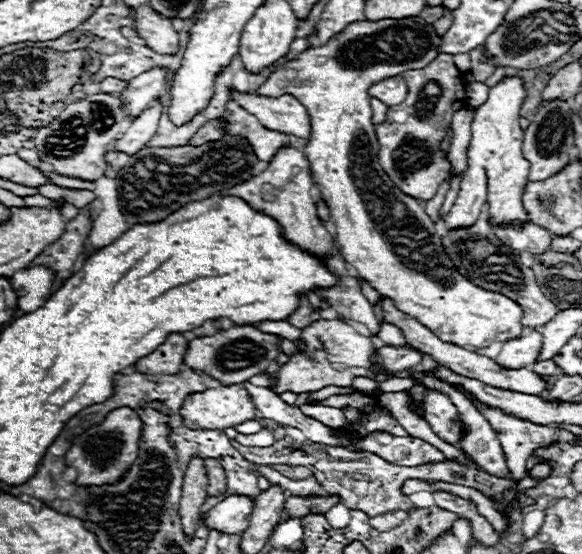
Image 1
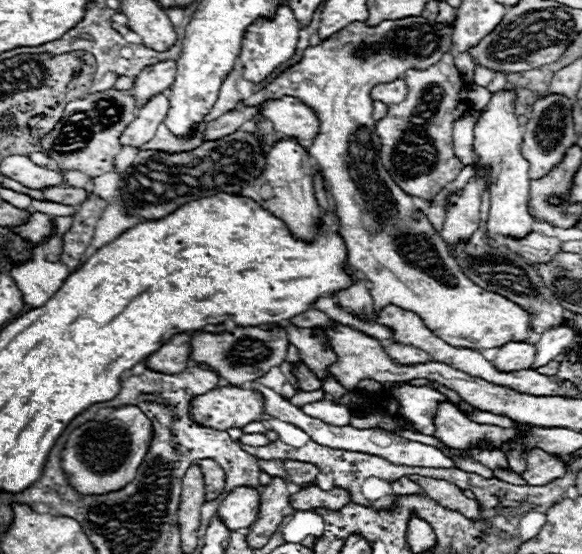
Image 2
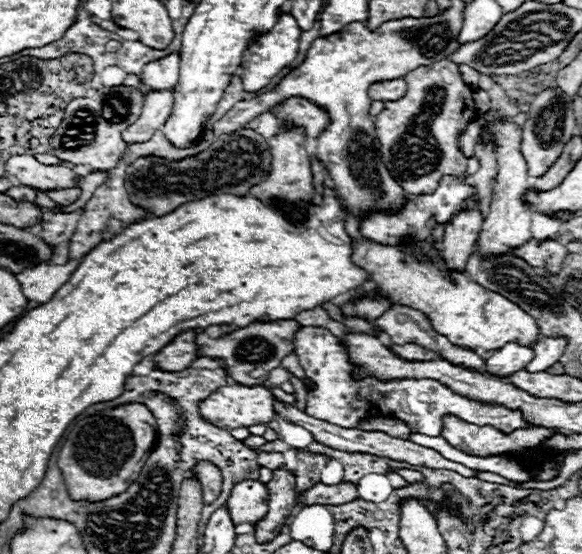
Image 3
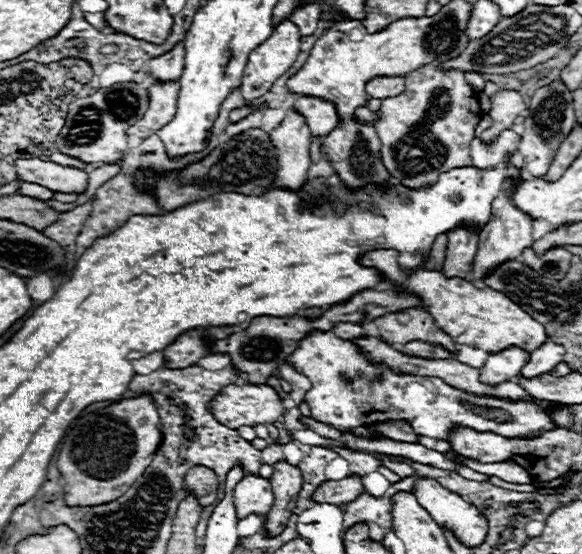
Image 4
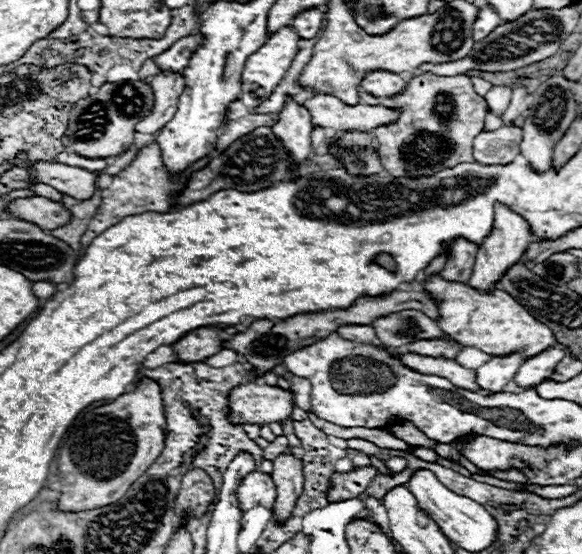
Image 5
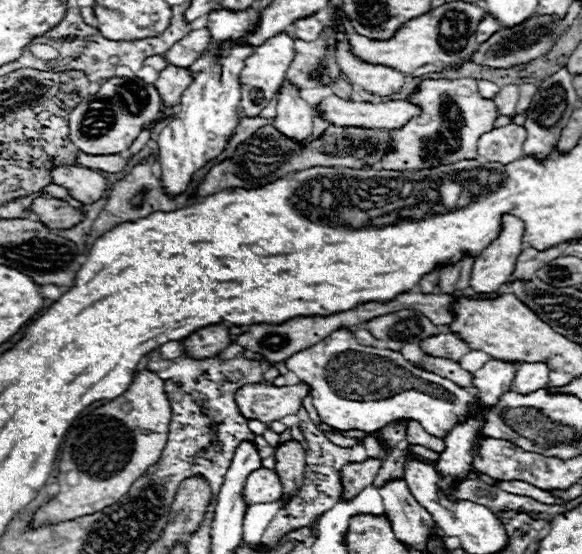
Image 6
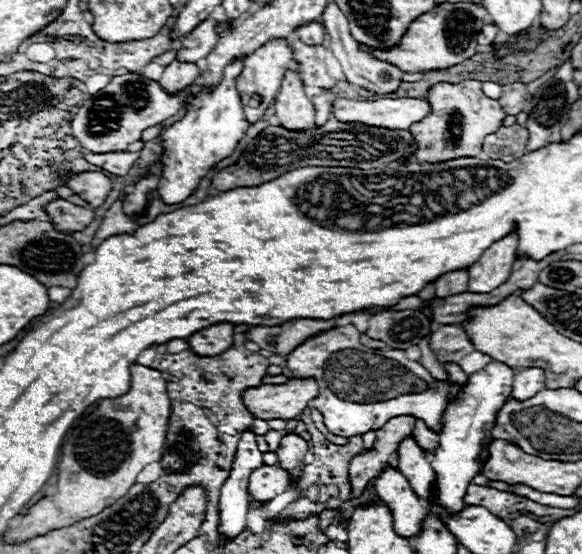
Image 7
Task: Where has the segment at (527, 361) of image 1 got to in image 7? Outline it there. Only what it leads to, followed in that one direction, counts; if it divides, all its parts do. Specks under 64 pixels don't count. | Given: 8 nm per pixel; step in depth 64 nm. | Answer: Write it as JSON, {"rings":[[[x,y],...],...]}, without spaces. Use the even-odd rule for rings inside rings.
{"rings":[[[490,362],[482,370],[470,374],[468,382],[460,386],[458,396],[452,398],[446,406],[442,430],[438,434],[438,448],[432,452],[432,468],[436,474],[432,500],[448,510],[448,514],[458,514],[466,506],[466,486],[470,486],[472,478],[482,472],[482,464],[488,458],[488,444],[494,440],[492,428],[496,426],[496,414],[510,398],[514,374],[516,370],[512,370],[510,366]]]}

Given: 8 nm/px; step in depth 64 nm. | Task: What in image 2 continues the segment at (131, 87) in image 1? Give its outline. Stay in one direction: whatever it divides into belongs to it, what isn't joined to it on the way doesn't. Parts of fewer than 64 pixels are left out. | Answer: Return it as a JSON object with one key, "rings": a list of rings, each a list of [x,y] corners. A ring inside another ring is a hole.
{"rings":[[[176,60],[158,62],[142,70],[142,74],[136,76],[136,84],[132,88],[132,94],[136,96],[136,106],[140,108],[154,94],[168,90],[174,84],[174,78],[176,78]]]}

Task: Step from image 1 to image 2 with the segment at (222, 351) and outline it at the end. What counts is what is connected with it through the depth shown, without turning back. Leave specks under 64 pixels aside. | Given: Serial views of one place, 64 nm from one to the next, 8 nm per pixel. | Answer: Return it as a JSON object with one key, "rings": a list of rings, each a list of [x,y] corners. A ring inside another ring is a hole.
{"rings":[[[246,326],[246,328],[234,328],[232,332],[224,334],[208,334],[208,332],[196,332],[192,338],[192,356],[190,360],[202,362],[204,366],[218,370],[218,374],[236,386],[246,386],[258,378],[262,378],[270,368],[280,366],[286,358],[290,340],[286,330],[272,328],[262,330],[258,326]]]}

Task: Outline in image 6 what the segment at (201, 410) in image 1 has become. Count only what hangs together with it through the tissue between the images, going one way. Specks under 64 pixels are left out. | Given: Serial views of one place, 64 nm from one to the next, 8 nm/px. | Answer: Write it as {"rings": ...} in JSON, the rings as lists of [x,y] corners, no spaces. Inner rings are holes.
{"rings":[[[254,384],[242,386],[238,390],[238,408],[242,416],[260,422],[282,420],[284,416],[296,414],[302,408],[302,400],[310,394],[310,384],[294,384],[294,386],[270,386],[270,384]]]}

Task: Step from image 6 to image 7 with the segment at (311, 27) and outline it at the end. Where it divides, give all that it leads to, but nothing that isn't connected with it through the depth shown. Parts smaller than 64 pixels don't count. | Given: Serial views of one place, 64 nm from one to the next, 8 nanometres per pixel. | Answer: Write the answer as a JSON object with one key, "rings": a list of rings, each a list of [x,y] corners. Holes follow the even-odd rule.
{"rings":[[[310,22],[306,26],[300,26],[294,34],[298,40],[306,42],[308,46],[318,46],[324,42],[324,28],[320,22]]]}

